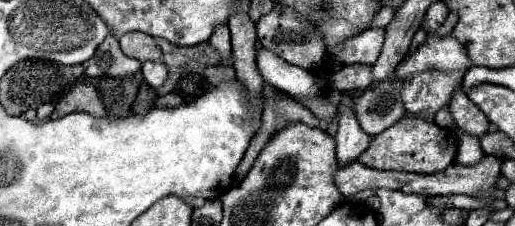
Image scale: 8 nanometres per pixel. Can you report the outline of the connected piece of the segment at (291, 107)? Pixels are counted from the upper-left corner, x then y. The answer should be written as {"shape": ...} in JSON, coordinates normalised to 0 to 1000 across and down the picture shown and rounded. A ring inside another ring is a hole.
{"shape":[[[528,434],[528,442],[520,442],[520,460],[509,496],[509,584],[493,593],[470,717],[458,743],[458,770],[454,770],[450,805],[462,814],[482,770],[482,752],[489,743],[497,690],[517,646],[517,628],[528,611],[528,593],[536,593],[548,566],[555,566],[559,549],[575,549],[575,540],[617,566],[617,531],[610,522],[610,504],[598,478],[583,469],[583,451],[563,442],[563,434]]]}

